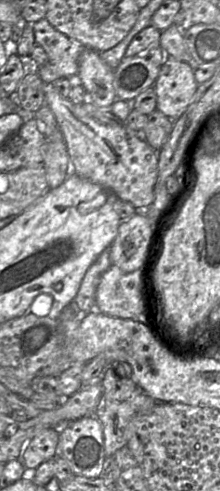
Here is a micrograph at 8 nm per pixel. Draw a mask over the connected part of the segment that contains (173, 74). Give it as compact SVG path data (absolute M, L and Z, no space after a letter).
M166 56L153 85L157 95L156 109L175 122L190 105L198 86L188 63Z

